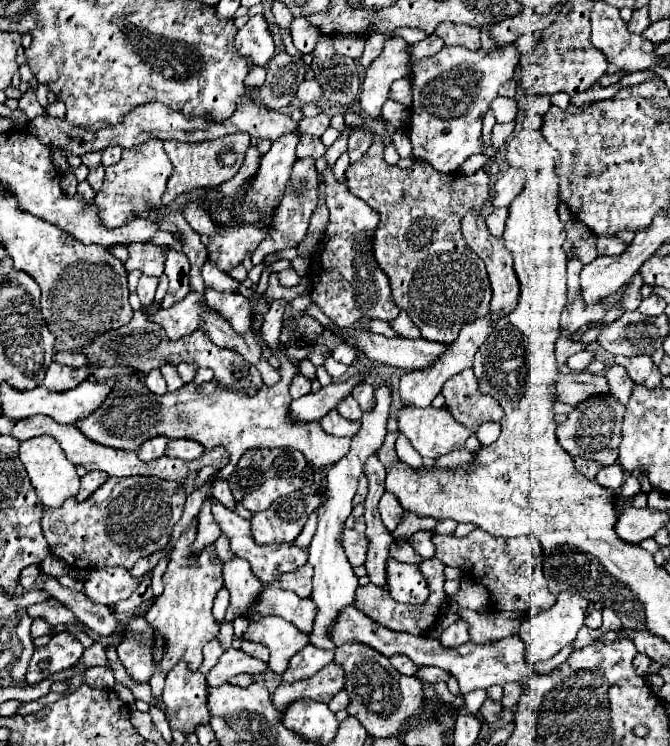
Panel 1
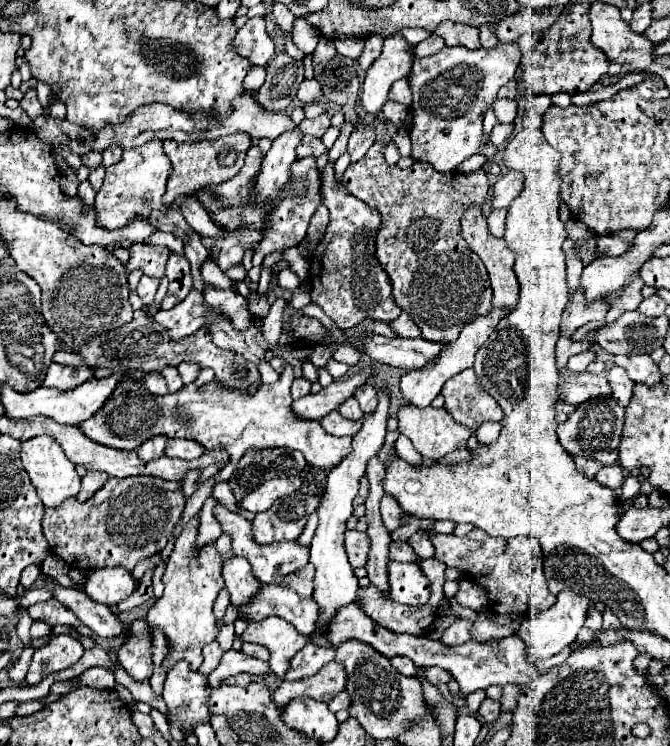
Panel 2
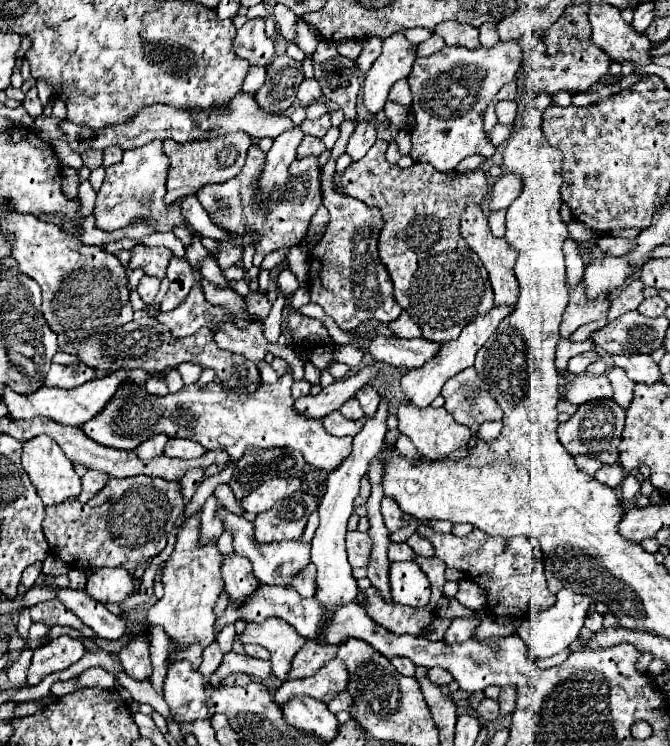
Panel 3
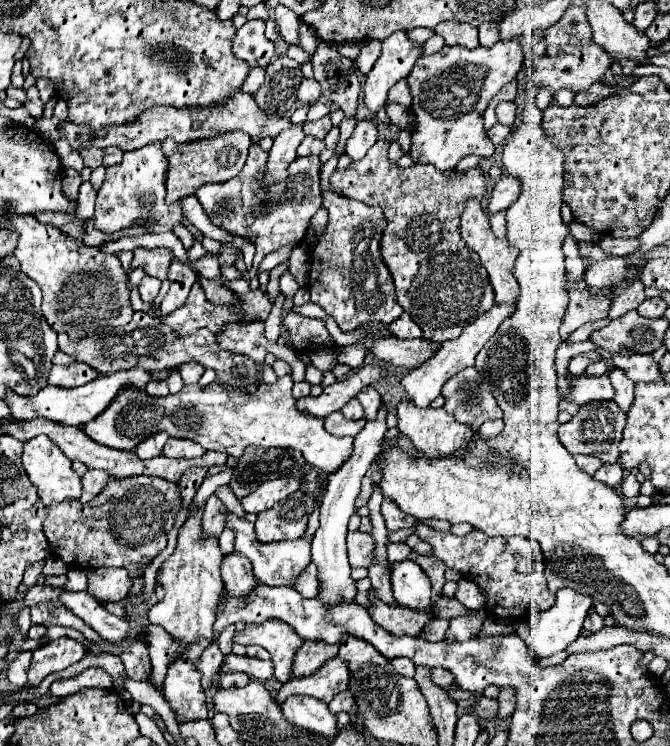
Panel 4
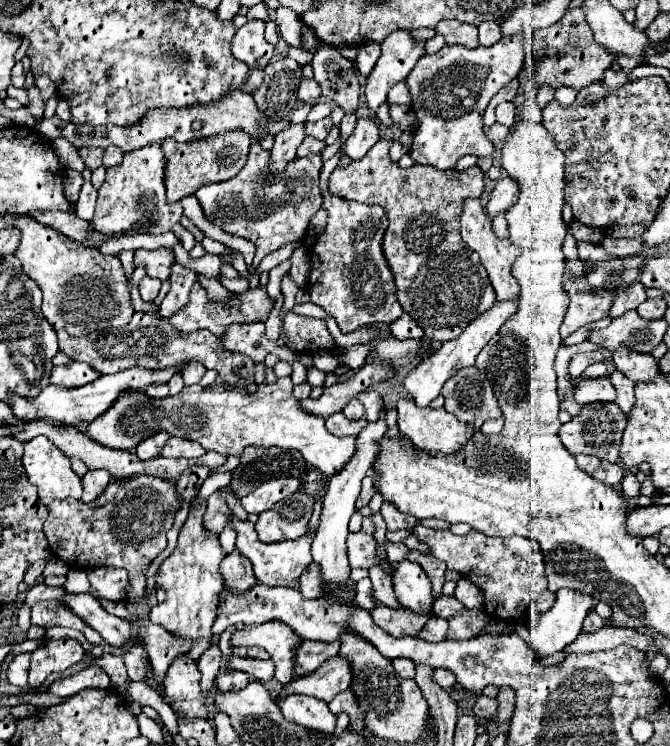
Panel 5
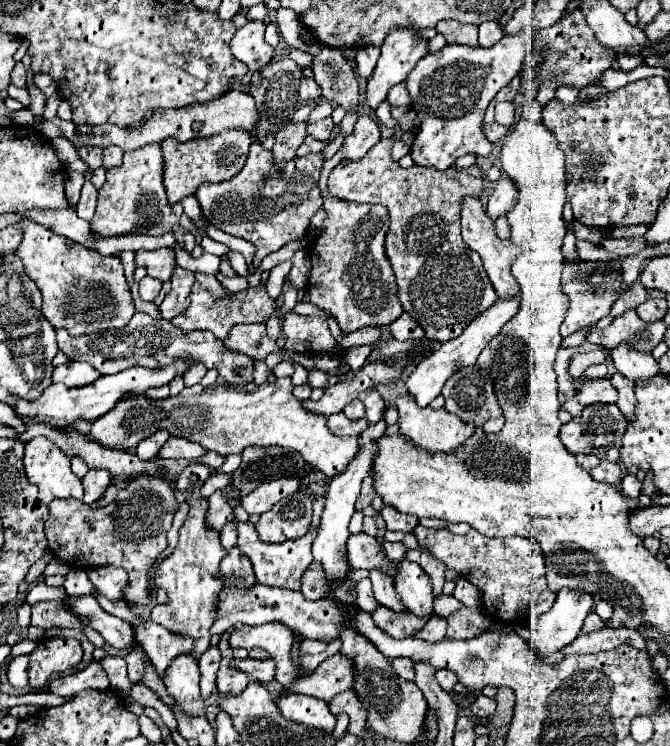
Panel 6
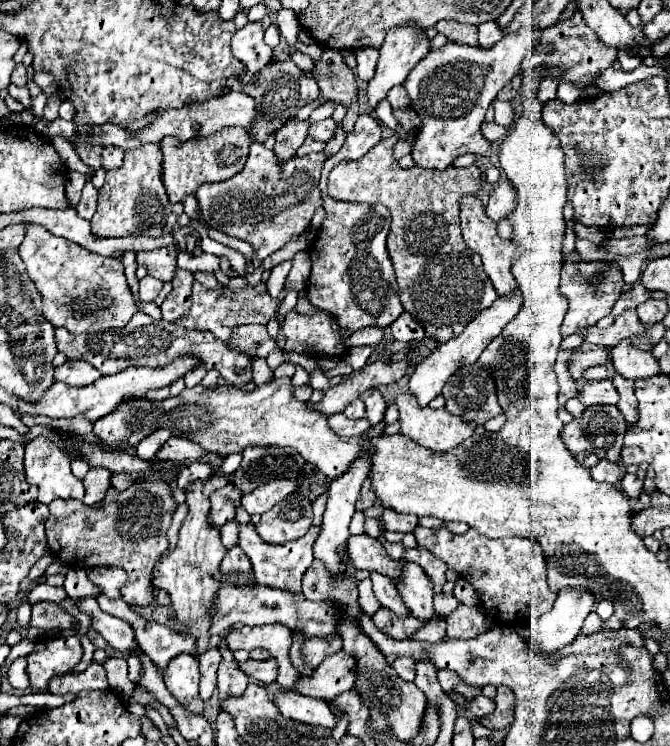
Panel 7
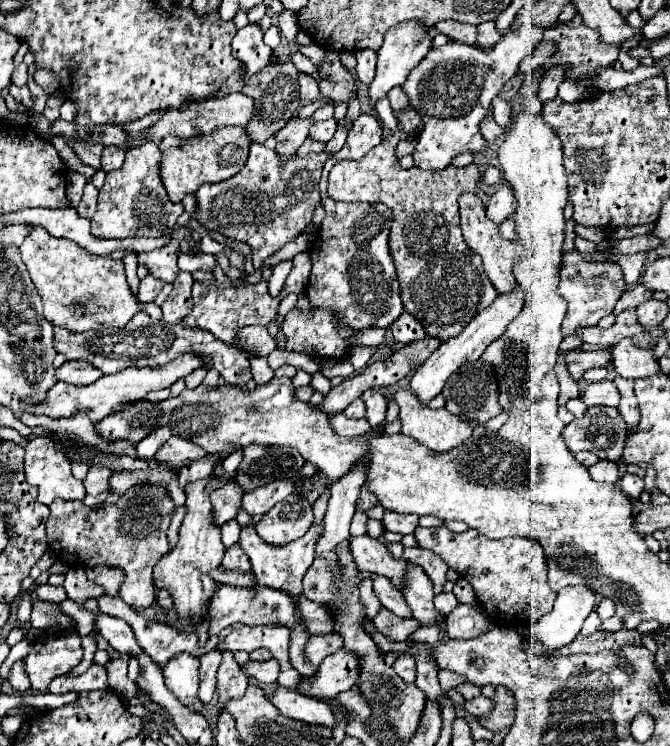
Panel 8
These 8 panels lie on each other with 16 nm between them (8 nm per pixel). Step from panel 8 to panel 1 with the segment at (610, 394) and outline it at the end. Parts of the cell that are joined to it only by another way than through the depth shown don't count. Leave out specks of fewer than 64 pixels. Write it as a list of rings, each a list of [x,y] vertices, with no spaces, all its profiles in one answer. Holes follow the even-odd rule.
[[[572,370],[558,372],[554,390],[556,390],[554,400],[570,404],[570,406],[576,406],[580,400],[586,400],[588,396],[598,396],[598,394],[610,392],[604,374],[592,374],[588,370],[584,370],[584,372],[572,372]]]

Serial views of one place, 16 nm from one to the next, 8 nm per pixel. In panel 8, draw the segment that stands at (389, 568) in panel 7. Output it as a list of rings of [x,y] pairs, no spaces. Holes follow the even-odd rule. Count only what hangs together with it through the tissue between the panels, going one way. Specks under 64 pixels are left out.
[[[366,534],[352,536],[350,538],[350,554],[352,554],[358,570],[368,570],[368,572],[376,572],[380,576],[386,576],[396,586],[400,586],[404,582],[406,560],[404,558],[394,560],[380,540],[374,540]]]

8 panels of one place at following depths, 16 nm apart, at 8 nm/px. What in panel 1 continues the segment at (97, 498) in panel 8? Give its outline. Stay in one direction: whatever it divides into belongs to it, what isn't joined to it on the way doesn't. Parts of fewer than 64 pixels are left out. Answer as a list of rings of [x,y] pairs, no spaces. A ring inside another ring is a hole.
[[[92,470],[92,472],[86,472],[82,478],[80,478],[80,490],[76,494],[76,500],[86,500],[96,488],[100,488],[100,484],[104,484],[108,480],[108,476],[100,470]]]

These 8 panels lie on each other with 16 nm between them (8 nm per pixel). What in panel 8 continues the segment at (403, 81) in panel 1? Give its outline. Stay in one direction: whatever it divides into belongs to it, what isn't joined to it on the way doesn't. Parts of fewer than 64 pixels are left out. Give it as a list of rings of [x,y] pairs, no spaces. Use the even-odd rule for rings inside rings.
[[[402,86],[392,88],[392,90],[388,92],[388,100],[390,100],[390,104],[392,104],[392,110],[400,110],[400,108],[408,106],[408,96],[406,96],[406,92],[404,92]]]

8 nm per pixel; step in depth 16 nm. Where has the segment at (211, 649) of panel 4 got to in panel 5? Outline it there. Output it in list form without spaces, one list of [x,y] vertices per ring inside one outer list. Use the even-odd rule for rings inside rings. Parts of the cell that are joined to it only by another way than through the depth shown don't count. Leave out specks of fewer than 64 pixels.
[[[212,644],[210,648],[206,648],[206,652],[200,656],[198,670],[202,672],[204,694],[208,694],[214,688],[214,676],[220,670],[220,662],[222,662],[222,652],[220,652],[220,648],[216,644]]]

